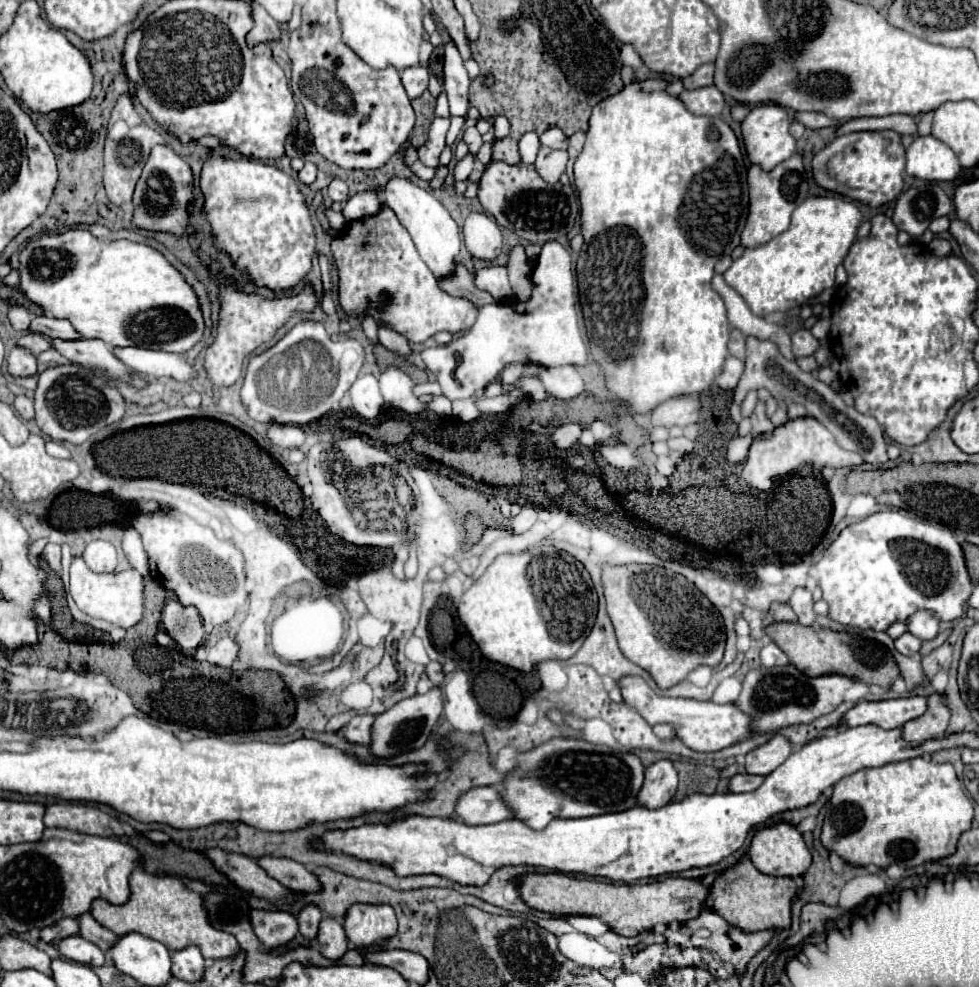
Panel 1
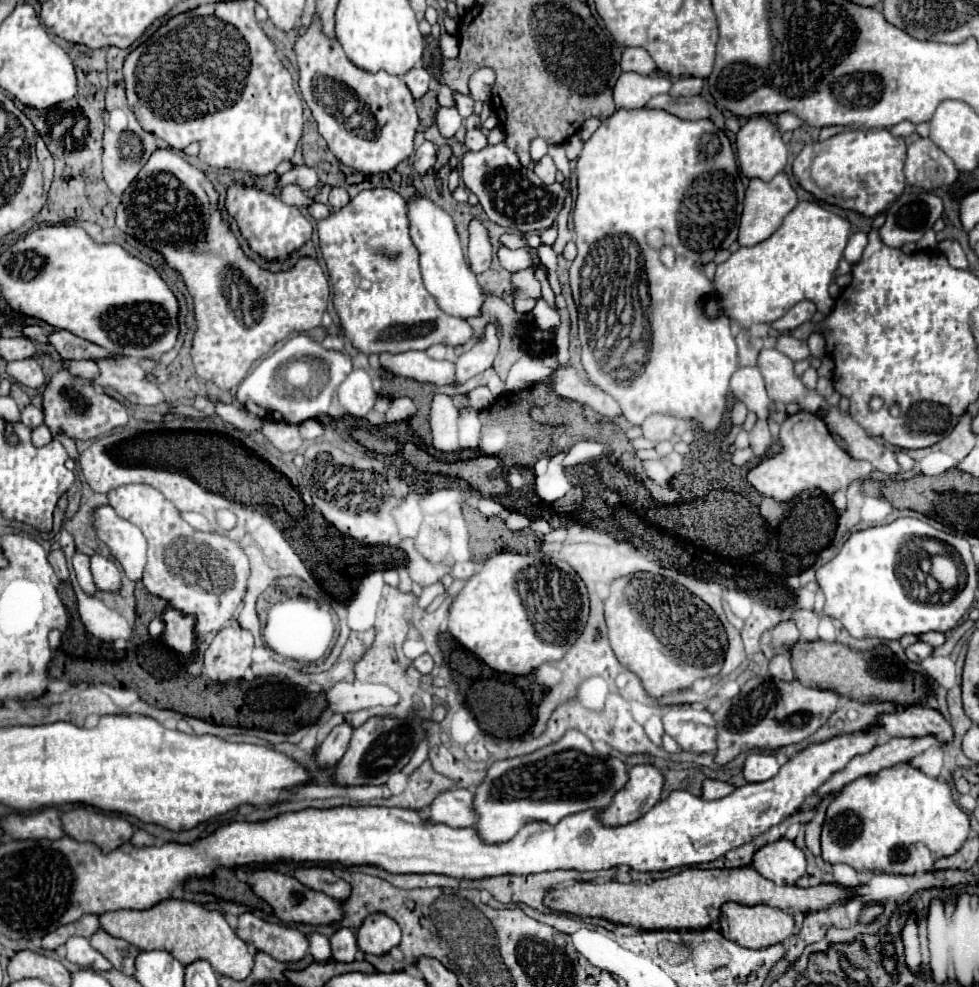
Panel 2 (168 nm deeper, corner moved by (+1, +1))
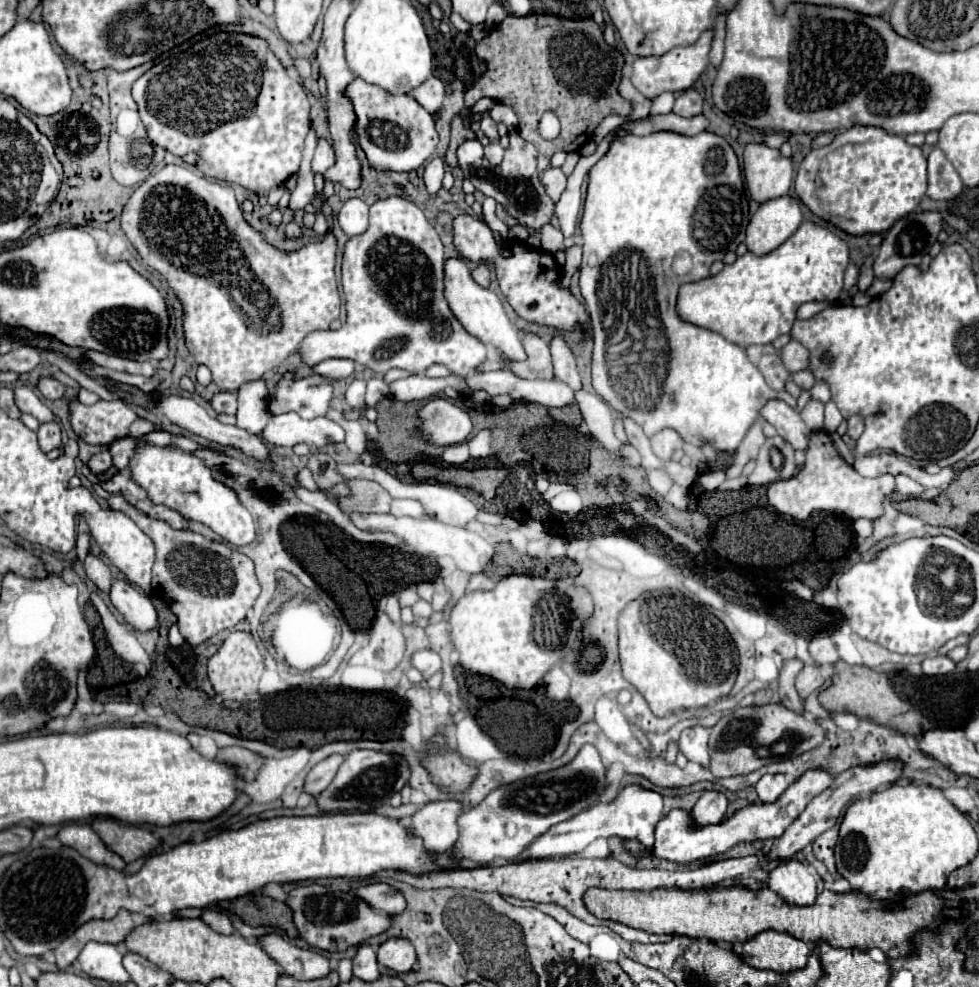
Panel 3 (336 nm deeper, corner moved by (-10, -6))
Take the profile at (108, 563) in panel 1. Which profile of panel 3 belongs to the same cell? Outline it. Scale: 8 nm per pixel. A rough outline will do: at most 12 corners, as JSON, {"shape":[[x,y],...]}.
{"shape":[[113,581],[111,603],[137,631],[157,629],[145,593]]}

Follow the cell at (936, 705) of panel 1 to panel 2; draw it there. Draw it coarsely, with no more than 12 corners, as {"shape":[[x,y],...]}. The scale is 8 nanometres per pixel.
{"shape":[[892,738],[826,780],[816,794],[840,792],[848,782],[910,762],[936,746],[922,738]]}

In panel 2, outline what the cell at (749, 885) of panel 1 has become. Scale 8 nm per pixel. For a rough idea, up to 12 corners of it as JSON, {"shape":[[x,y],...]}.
{"shape":[[768,904],[720,908],[728,940],[758,950],[790,938],[794,916]]}

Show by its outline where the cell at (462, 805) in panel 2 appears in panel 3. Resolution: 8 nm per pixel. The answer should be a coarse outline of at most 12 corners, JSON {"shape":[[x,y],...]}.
{"shape":[[435,801],[407,823],[427,855],[457,841],[457,801]]}

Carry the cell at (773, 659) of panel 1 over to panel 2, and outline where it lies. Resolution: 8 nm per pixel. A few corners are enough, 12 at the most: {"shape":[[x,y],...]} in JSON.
{"shape":[[788,654],[774,656],[768,672],[780,680],[792,680]]}

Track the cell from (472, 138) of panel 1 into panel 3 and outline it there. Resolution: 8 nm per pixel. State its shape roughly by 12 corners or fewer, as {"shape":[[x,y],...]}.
{"shape":[[497,141],[485,147],[485,157],[493,165],[503,159],[503,147]]}

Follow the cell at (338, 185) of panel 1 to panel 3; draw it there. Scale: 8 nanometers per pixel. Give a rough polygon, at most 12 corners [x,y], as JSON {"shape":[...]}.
{"shape":[[343,203],[337,221],[347,237],[367,231],[367,203]]}

